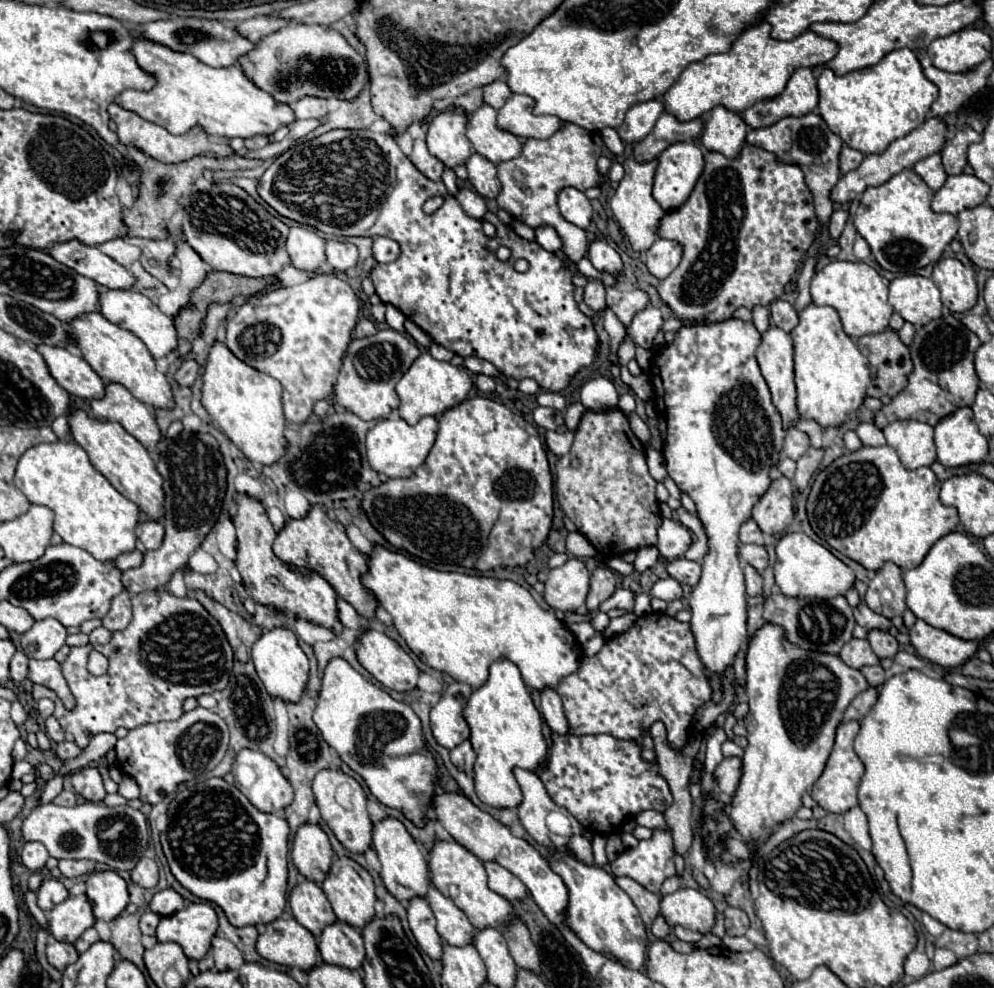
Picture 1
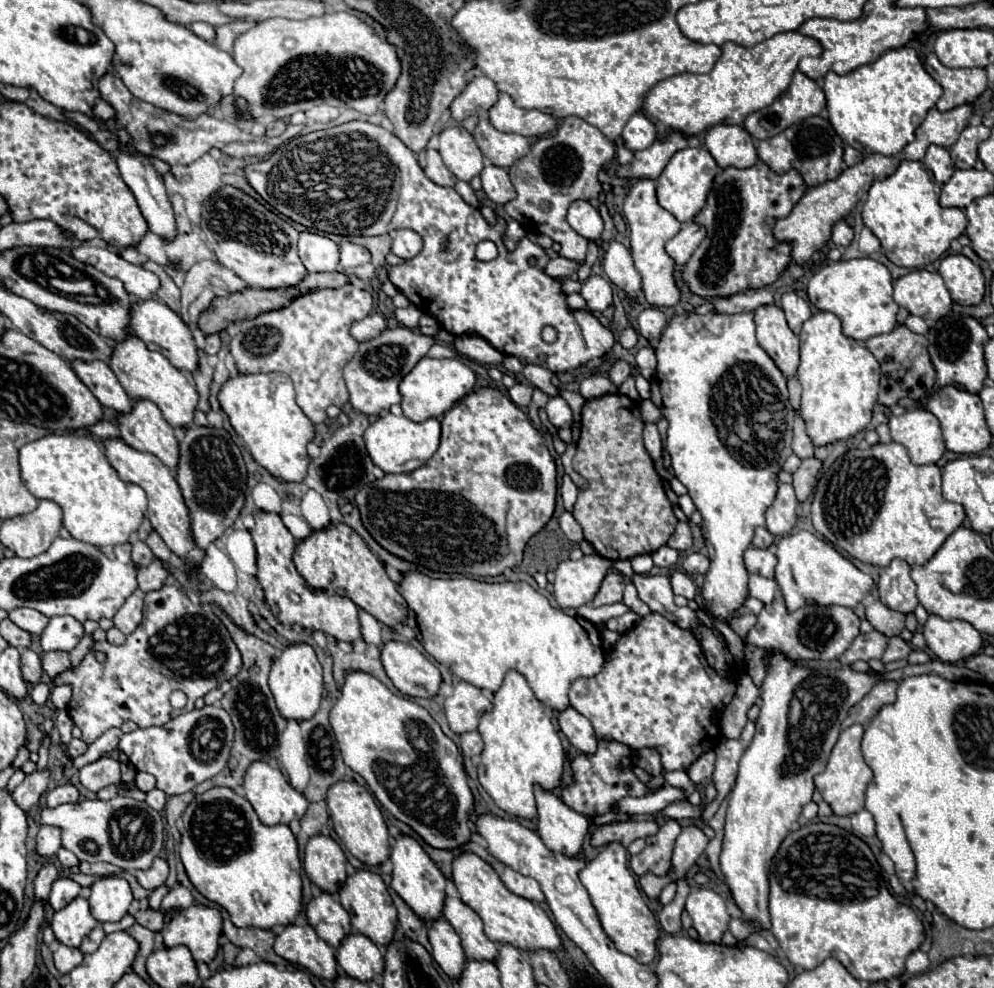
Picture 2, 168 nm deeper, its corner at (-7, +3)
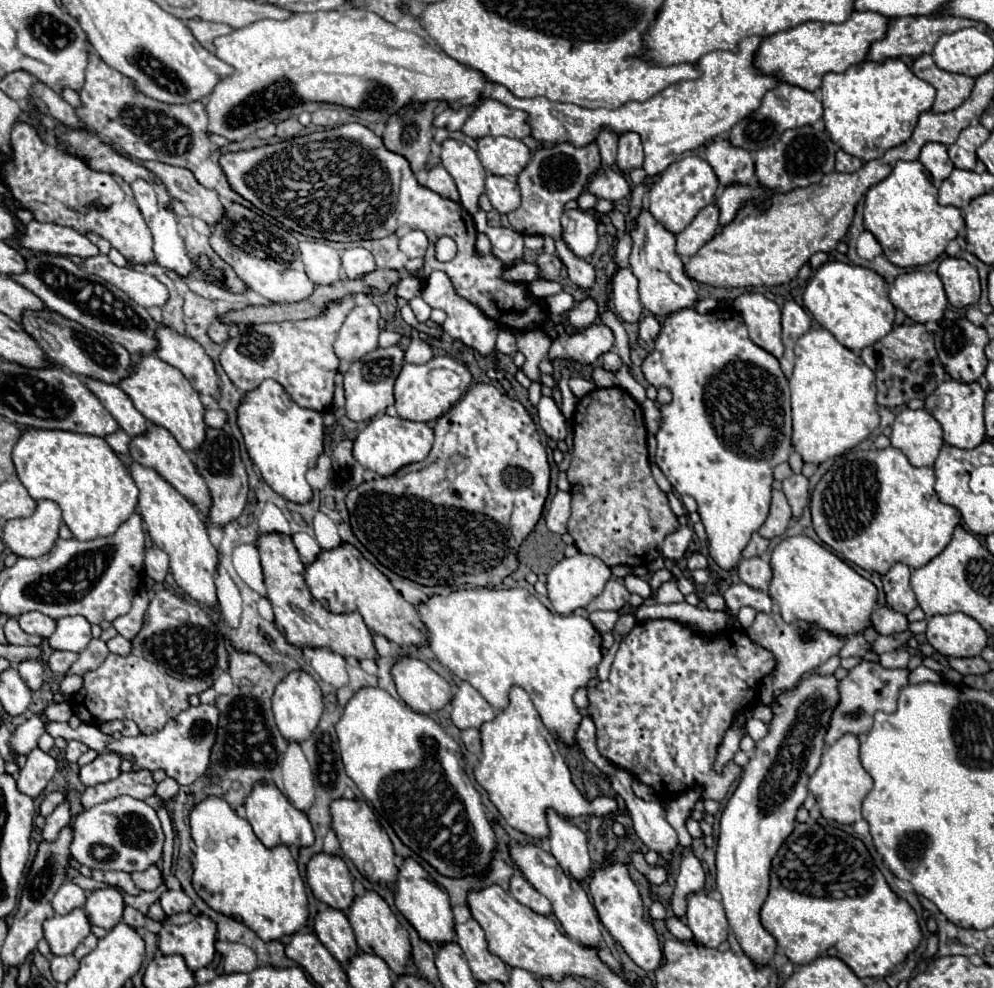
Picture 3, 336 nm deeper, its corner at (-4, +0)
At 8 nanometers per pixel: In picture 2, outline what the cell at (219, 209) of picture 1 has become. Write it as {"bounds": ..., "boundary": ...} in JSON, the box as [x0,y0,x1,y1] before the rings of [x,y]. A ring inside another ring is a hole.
{"bounds":[201,187,307,289],"boundary":[[[223,187],[215,195],[211,195],[203,203],[203,219],[201,229],[207,237],[207,243],[211,245],[213,253],[217,255],[219,263],[231,271],[235,271],[249,287],[253,289],[281,289],[281,287],[295,287],[305,279],[307,269],[303,267],[299,255],[297,255],[297,239],[299,233],[289,221],[281,221],[275,213],[271,213],[267,207],[257,203],[253,197],[245,195],[243,191],[235,187]]]}

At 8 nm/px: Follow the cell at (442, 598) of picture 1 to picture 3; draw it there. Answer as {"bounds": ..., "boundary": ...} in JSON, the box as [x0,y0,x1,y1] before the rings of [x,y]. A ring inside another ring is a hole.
{"bounds":[416,588,602,744],"boundary":[[[462,588],[448,596],[430,596],[426,602],[420,602],[416,610],[428,630],[428,646],[436,660],[448,666],[460,680],[472,684],[496,712],[506,706],[510,686],[516,684],[530,694],[544,726],[556,732],[562,742],[574,744],[574,732],[582,716],[574,706],[572,696],[596,676],[598,664],[602,662],[602,638],[588,618],[576,614],[552,614],[524,588]]]}

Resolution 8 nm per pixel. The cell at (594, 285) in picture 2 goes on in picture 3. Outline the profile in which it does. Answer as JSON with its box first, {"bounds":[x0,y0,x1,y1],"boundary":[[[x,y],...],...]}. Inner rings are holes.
{"bounds":[568,298,600,328],"boundary":[[[584,298],[582,302],[578,302],[570,312],[568,312],[568,322],[576,328],[586,328],[590,324],[596,322],[596,318],[600,316],[598,312],[598,304],[592,298]]]}

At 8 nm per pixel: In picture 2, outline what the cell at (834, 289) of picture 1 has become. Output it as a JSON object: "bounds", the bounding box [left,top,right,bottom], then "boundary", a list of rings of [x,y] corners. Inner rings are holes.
{"bounds":[807,259,901,341],"boundary":[[[849,259],[849,261],[835,261],[831,265],[821,267],[809,281],[807,295],[809,301],[819,311],[831,311],[841,319],[843,333],[855,341],[867,341],[875,335],[889,333],[897,325],[895,315],[901,305],[895,303],[893,293],[895,287],[887,267],[873,259]]]}

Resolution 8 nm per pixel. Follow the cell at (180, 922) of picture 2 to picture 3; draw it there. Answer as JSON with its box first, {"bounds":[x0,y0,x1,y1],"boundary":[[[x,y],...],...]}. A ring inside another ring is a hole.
{"bounds":[158,914,216,972],"boundary":[[[174,914],[162,922],[158,948],[162,954],[184,956],[186,966],[196,972],[198,968],[208,966],[214,958],[216,930],[216,924],[204,914]]]}

